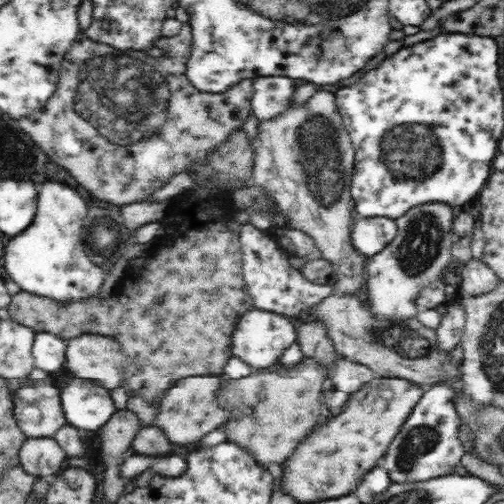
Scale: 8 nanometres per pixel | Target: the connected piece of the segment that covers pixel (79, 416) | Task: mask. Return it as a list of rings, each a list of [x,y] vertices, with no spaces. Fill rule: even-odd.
[[[68,380],[62,388],[65,419],[78,430],[98,430],[116,412],[110,390],[92,386],[88,380]]]

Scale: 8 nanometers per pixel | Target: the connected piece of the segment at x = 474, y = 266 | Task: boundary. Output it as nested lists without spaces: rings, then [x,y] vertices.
[[[471,258],[462,269],[461,295],[480,296],[492,292],[502,280],[483,260]]]

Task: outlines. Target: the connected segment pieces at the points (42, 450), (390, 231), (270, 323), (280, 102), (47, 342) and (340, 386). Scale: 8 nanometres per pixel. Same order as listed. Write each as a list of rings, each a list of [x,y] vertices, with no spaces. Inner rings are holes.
[[[30,437],[19,448],[19,463],[36,478],[53,479],[63,468],[66,454],[55,437]]]
[[[374,216],[357,218],[351,228],[353,247],[368,257],[379,253],[397,235],[397,222],[394,218]]]
[[[251,309],[244,313],[235,324],[231,336],[231,351],[234,357],[241,358],[246,364],[258,368],[272,367],[291,344],[297,342],[295,319],[261,309]]]
[[[285,76],[253,78],[251,110],[259,120],[270,120],[291,106],[297,82]]]
[[[37,332],[31,353],[35,358],[34,368],[48,372],[58,372],[66,366],[67,341],[49,332]]]
[[[340,357],[334,362],[334,368],[329,374],[329,385],[338,391],[344,391],[351,395],[363,384],[376,378],[376,374],[366,365],[352,362]]]

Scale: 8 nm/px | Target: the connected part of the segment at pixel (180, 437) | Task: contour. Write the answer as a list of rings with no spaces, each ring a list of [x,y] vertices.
[[[223,375],[190,376],[177,380],[164,394],[159,404],[155,424],[167,436],[170,443],[198,442],[203,436],[222,426],[229,417],[225,408],[214,402],[214,392],[220,388]]]

